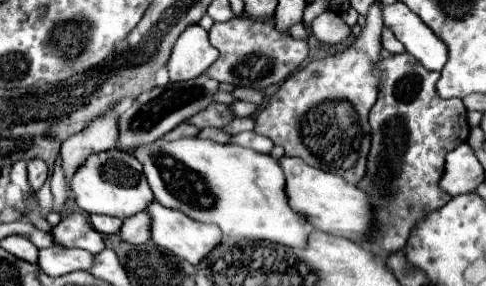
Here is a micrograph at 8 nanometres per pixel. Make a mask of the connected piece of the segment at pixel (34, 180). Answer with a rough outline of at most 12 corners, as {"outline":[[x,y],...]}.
{"outline":[[41,159],[29,161],[29,183],[41,189],[49,167]]}

